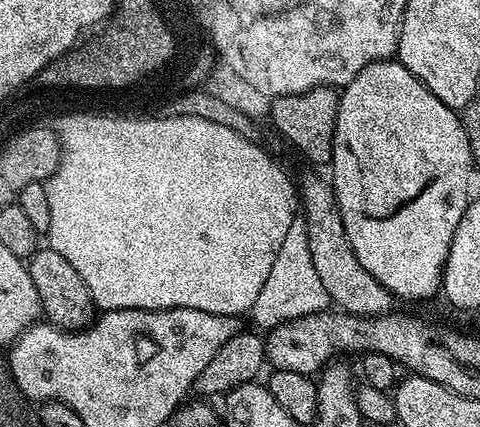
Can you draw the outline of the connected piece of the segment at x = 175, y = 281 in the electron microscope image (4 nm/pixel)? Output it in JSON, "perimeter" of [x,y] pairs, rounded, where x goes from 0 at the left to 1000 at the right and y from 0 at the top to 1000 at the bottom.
{"perimeter":[[[194,267],[188,276],[171,276],[163,286],[163,295],[140,295],[131,304],[135,330],[135,368],[129,384],[106,407],[102,424],[108,436],[98,438],[100,485],[113,494],[113,532],[108,536],[108,578],[121,590],[133,595],[133,604],[142,604],[150,614],[150,623],[163,628],[169,646],[179,649],[179,667],[183,679],[194,684],[198,705],[208,707],[215,724],[233,721],[425,721],[433,735],[467,735],[469,740],[510,742],[523,728],[527,707],[542,693],[546,665],[556,658],[560,628],[575,607],[579,571],[590,567],[594,539],[608,527],[617,508],[613,494],[613,468],[617,478],[617,431],[604,422],[596,422],[596,412],[588,403],[579,403],[579,393],[571,384],[563,384],[563,375],[554,365],[546,365],[546,356],[533,342],[527,328],[508,328],[500,314],[479,309],[475,295],[450,295],[448,290],[431,290],[425,276],[400,276],[398,272],[344,272],[342,276],[325,276],[323,281],[279,279],[260,267],[248,272],[208,272]]]}

